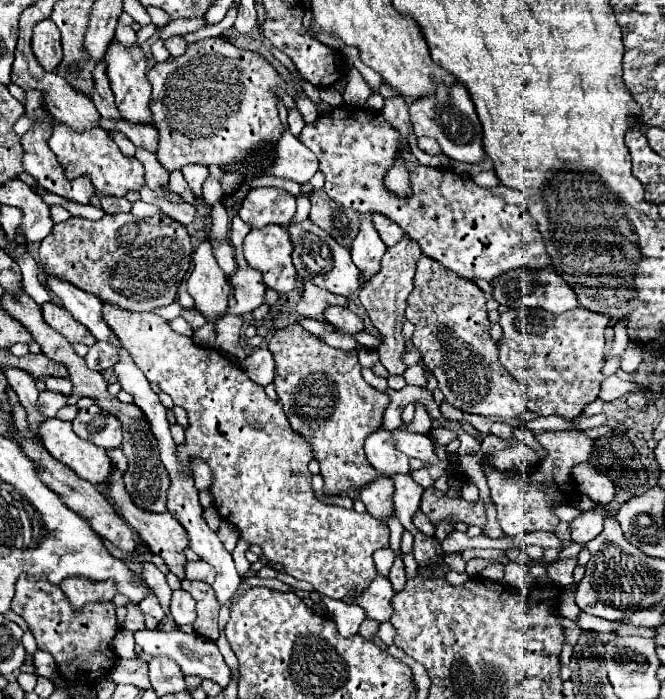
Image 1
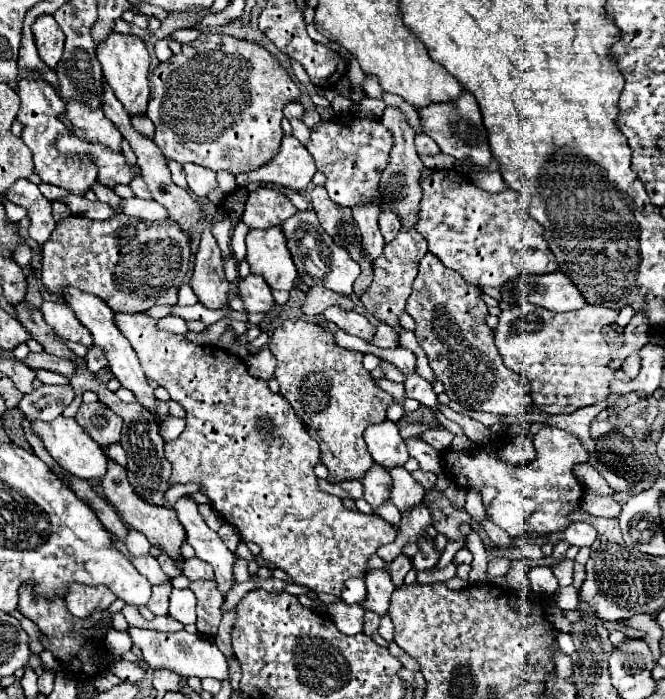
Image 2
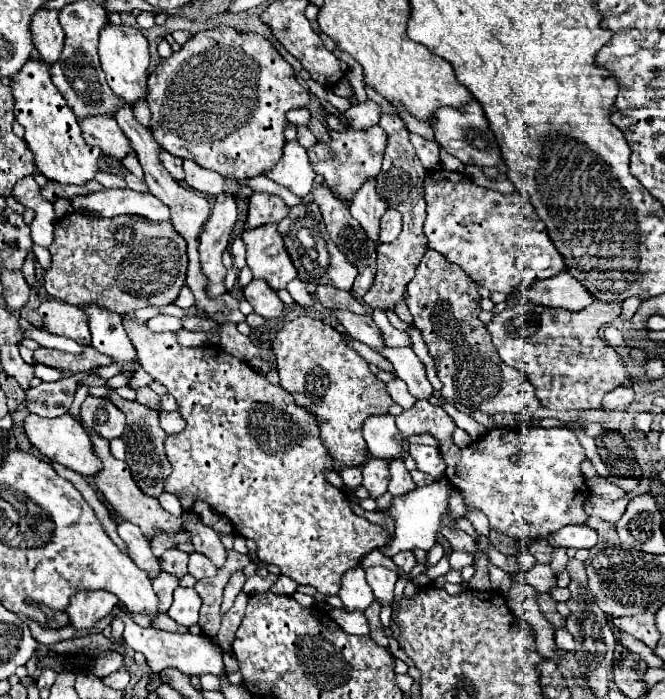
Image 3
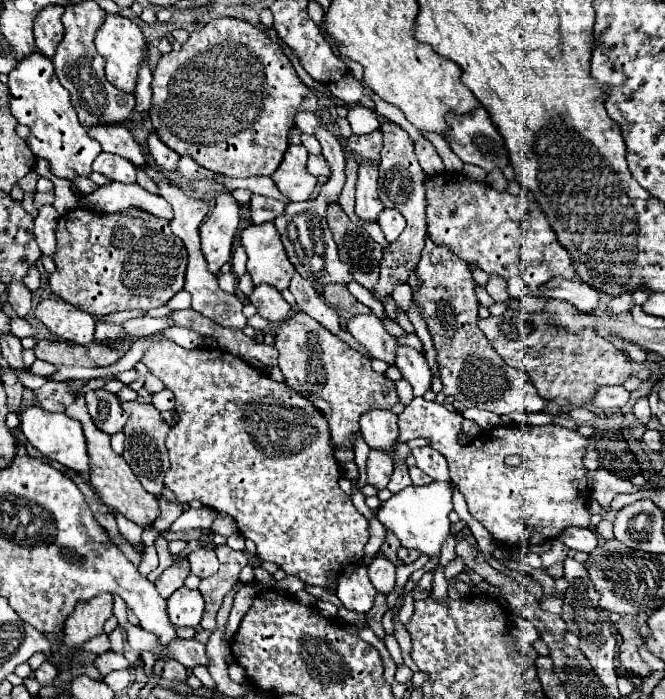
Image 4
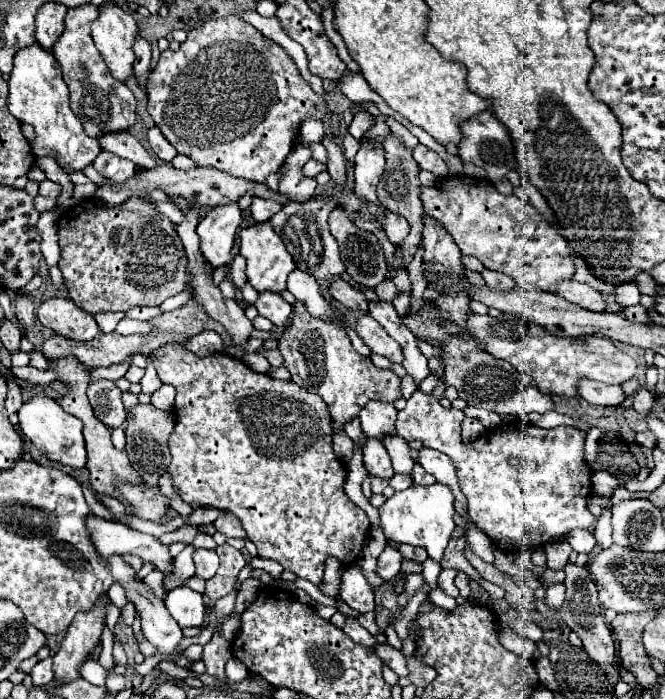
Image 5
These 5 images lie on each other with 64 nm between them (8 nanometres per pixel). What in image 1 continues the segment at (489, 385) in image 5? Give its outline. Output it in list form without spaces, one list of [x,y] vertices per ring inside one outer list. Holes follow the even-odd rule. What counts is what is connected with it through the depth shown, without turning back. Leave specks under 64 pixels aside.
[[[422,256],[414,276],[414,290],[408,296],[406,320],[416,326],[414,346],[454,408],[500,418],[518,418],[528,408],[526,386],[516,384],[498,360],[498,346],[490,338],[486,296],[474,282]]]

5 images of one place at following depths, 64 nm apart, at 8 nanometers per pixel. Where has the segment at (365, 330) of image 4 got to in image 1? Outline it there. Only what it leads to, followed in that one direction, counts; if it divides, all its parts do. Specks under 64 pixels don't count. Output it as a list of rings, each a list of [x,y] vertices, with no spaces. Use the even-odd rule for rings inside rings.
[[[328,306],[324,310],[324,320],[328,320],[330,324],[334,324],[338,330],[342,330],[346,334],[366,332],[364,320],[360,316],[356,316],[350,308],[344,308],[344,306]]]

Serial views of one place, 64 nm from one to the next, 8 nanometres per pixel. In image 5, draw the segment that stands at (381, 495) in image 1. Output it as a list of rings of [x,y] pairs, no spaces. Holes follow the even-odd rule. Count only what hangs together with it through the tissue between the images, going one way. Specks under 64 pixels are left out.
[[[366,440],[364,444],[364,466],[370,474],[390,478],[394,474],[390,456],[382,444],[382,440]]]

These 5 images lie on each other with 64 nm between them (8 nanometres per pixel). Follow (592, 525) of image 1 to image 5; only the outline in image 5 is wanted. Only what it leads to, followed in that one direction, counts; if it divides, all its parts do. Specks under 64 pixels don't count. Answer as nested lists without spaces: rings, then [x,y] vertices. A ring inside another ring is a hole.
[[[572,530],[572,532],[568,532],[566,542],[576,552],[584,552],[584,554],[590,554],[596,548],[596,540],[594,540],[594,536],[592,536],[590,530]]]

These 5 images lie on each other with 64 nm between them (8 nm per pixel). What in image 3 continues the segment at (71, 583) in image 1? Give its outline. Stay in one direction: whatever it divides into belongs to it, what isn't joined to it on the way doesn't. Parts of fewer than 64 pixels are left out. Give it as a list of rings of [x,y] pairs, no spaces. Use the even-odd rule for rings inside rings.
[[[104,590],[96,592],[78,592],[72,596],[66,614],[70,616],[70,626],[78,632],[94,628],[102,618],[106,618],[112,608],[118,604],[116,596]]]

